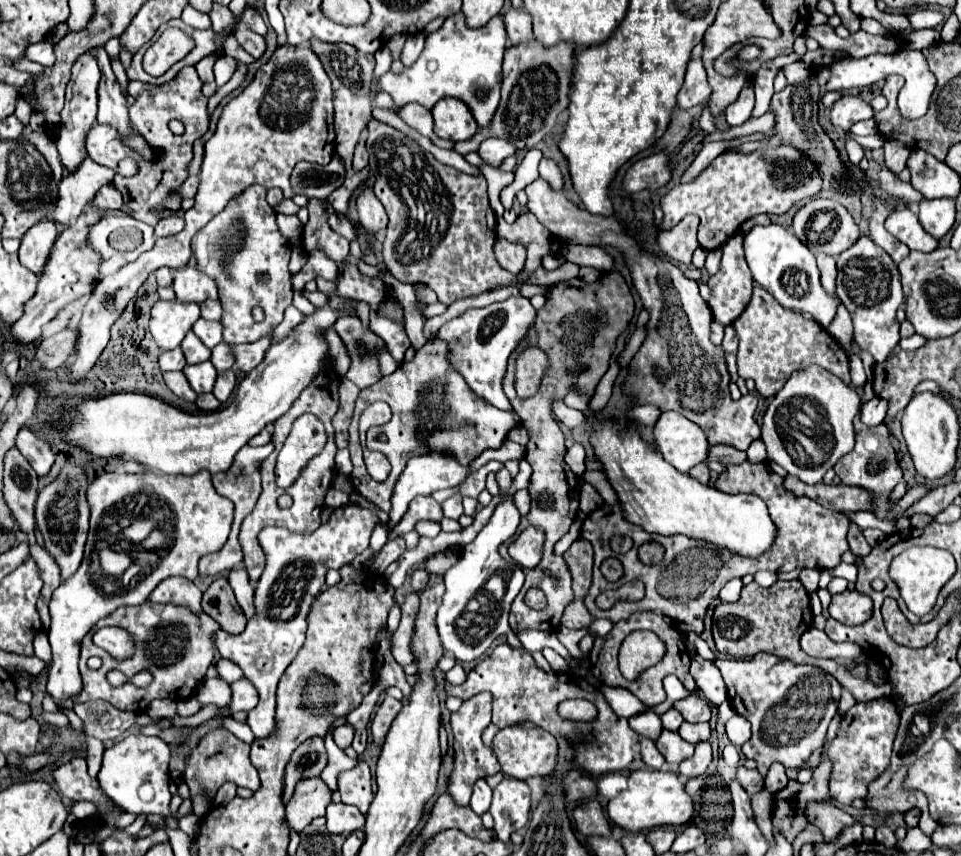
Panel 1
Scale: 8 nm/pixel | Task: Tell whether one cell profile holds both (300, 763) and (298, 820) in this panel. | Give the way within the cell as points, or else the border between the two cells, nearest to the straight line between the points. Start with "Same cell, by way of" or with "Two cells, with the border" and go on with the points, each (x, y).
Two cells, with the border (286, 803), (290, 800), (290, 795), (292, 795), (292, 793), (294, 792), (294, 787), (296, 786), (297, 782), (303, 781), (307, 778), (319, 777)

